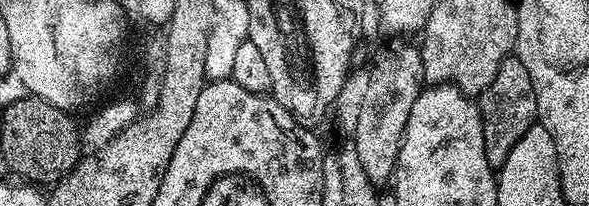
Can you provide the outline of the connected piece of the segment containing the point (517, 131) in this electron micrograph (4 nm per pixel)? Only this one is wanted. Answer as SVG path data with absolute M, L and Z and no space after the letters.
M511 53L496 69L496 77L486 86L485 91L480 96L480 106L482 109L482 124L484 125L484 153L486 160L490 162L491 168L501 168L502 162L516 149L516 141L528 133L530 127L535 126L538 119L538 106L536 105L536 89L532 85L532 77L528 77L528 69L524 69L524 61L518 59L517 54Z

